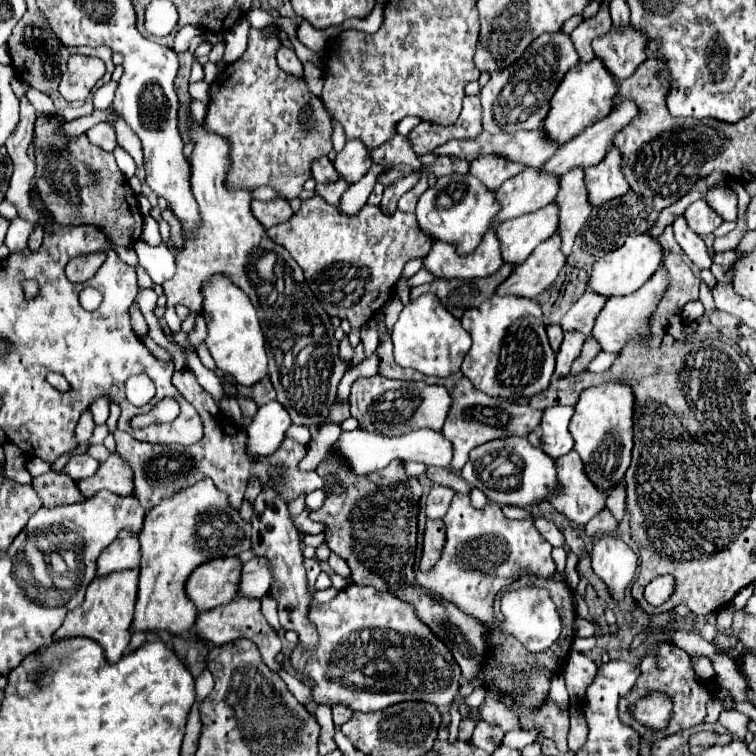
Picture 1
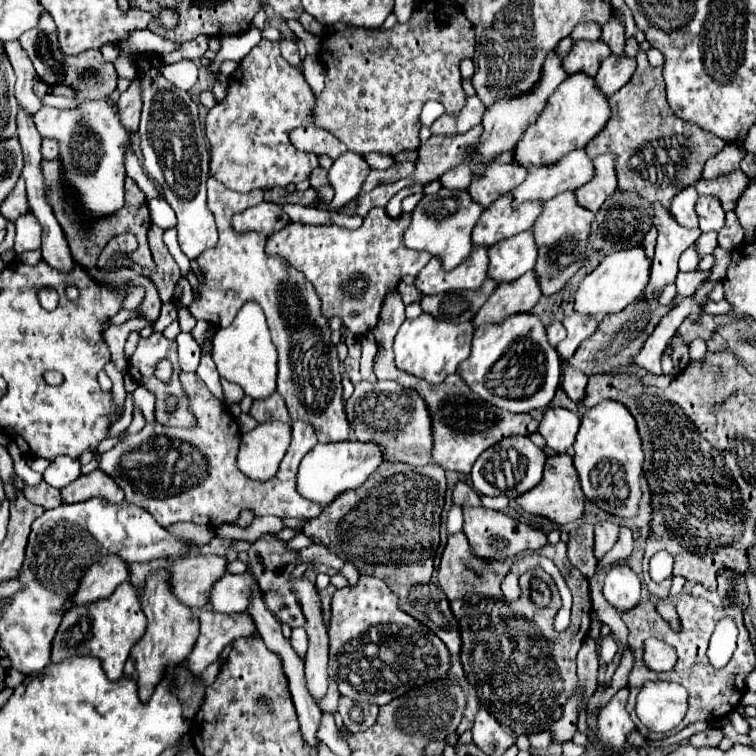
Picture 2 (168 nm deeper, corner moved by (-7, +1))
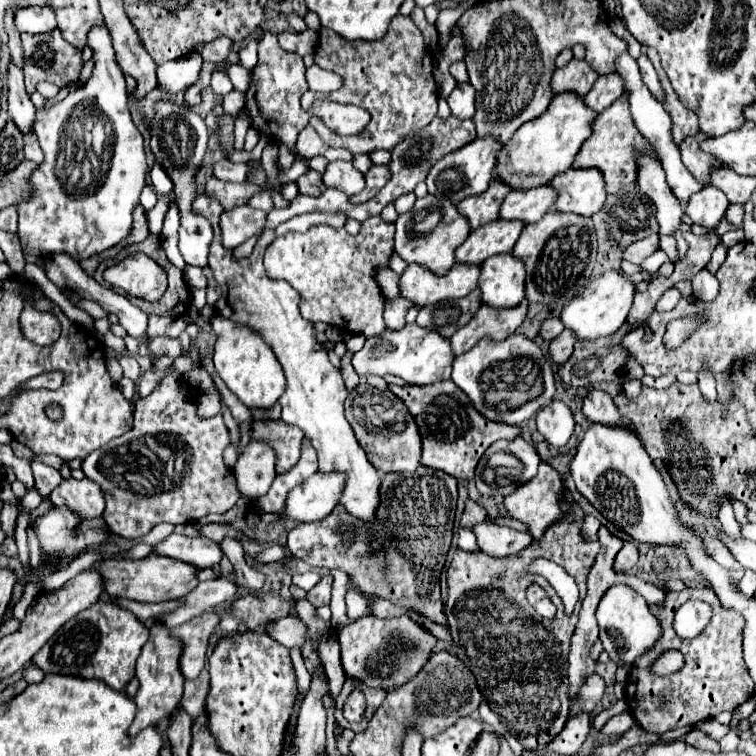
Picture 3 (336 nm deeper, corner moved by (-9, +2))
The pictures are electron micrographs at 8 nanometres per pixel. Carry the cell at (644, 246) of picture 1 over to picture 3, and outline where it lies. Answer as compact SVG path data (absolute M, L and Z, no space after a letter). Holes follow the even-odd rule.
M607 271L601 277L589 281L585 291L567 307L563 307L561 321L565 329L571 329L575 333L577 339L599 339L605 335L613 335L627 319L629 309L633 305L633 295L635 285L627 275L623 275L621 271Z

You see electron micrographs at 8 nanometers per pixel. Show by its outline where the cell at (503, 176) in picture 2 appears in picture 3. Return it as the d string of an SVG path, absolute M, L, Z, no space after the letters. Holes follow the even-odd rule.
M493 179L489 189L481 195L471 195L467 199L463 199L461 203L457 203L457 211L469 221L469 227L471 229L477 229L489 221L495 221L499 217L499 207L501 207L501 201L505 199L505 195L509 193L511 189Z

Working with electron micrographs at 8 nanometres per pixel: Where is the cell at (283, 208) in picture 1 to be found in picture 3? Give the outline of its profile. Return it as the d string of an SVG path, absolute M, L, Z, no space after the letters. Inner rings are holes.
M249 205L235 207L221 213L221 245L225 249L235 249L249 237L261 233L265 225L265 211L251 209Z

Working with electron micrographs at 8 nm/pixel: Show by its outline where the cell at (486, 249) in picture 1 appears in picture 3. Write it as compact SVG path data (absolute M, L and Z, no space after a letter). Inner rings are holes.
M407 265L401 275L401 297L417 307L469 295L477 287L479 265L453 265L449 275L435 275L419 265Z

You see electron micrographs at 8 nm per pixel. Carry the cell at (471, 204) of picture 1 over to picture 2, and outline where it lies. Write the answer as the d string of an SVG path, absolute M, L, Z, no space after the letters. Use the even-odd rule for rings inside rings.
M441 190L437 194L437 198L453 198L457 200L459 208L455 214L443 214L443 216L435 216L433 212L429 212L429 204L421 202L411 214L413 214L413 222L405 232L405 246L415 248L415 250L427 250L431 254L437 254L443 258L443 268L445 270L453 270L455 266L459 266L461 262L465 262L473 250L473 242L471 242L471 230L475 228L475 222L479 220L479 216L483 214L483 206L475 204L475 200L471 198L469 190Z

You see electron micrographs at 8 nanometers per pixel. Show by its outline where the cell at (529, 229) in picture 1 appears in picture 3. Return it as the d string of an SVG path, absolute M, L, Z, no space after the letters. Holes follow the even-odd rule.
M511 253L489 257L481 265L481 305L513 309L525 297L525 265Z

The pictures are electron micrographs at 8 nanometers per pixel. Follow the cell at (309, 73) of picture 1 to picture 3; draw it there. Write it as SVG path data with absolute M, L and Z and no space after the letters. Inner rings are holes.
M311 65L307 69L307 83L309 83L311 91L319 91L319 93L333 93L333 91L341 89L341 85L343 85L343 81L337 73L325 71L317 65Z

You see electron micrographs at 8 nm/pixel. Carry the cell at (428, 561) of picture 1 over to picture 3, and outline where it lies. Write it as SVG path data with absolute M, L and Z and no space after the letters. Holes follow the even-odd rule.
M563 495L561 511L563 519L553 523L539 541L519 555L493 559L481 551L465 553L457 549L447 569L449 597L445 615L453 637L453 653L473 671L491 711L527 751L541 749L553 741L563 731L569 717L567 653L577 625L577 611L567 615L555 589L541 575L527 573L527 567L535 559L561 563L563 569L579 581L583 599L587 593L585 581L589 569L599 553L599 541L585 541L581 535L585 513L579 503L567 503ZM567 511L573 511L573 517L569 517ZM531 583L537 583L547 591L557 607L555 621L563 621L563 627L553 627L551 619L537 615L537 611L527 603L525 589Z

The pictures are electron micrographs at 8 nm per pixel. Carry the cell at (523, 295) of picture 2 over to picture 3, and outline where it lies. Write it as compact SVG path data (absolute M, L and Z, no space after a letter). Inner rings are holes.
M523 299L523 303L515 309L479 307L473 319L449 337L453 357L459 357L461 353L473 349L473 345L477 345L477 341L481 339L503 341L525 321L525 317L527 317L527 299Z

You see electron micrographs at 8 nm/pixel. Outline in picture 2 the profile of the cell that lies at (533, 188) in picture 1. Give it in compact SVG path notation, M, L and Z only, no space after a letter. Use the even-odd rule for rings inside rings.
M511 192L497 198L479 218L473 230L475 246L493 246L503 238L509 238L517 232L529 230L535 224L535 218L541 214L543 202L523 202L523 206L513 208Z

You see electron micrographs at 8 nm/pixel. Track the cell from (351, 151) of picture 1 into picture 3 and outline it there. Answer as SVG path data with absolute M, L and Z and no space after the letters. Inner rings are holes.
M345 161L329 163L323 173L323 183L327 187L343 191L345 195L355 195L365 189L365 177L351 163Z

